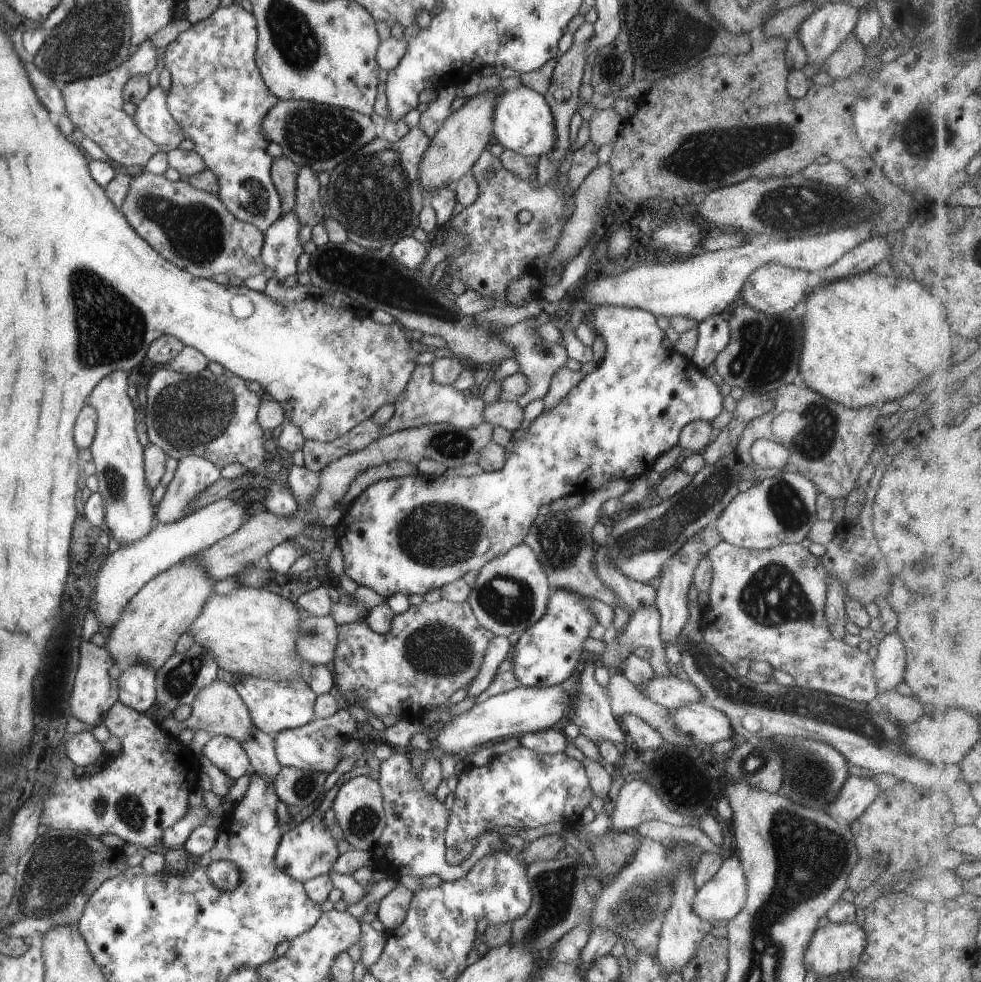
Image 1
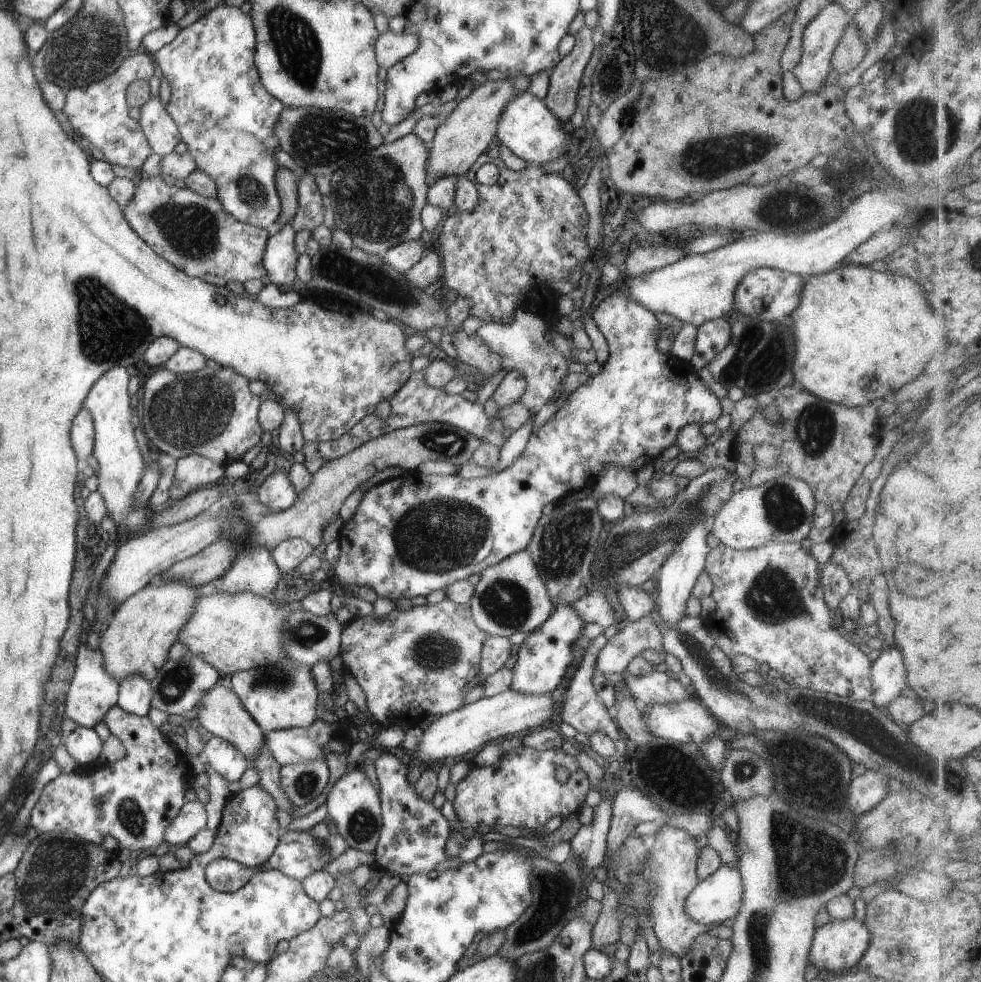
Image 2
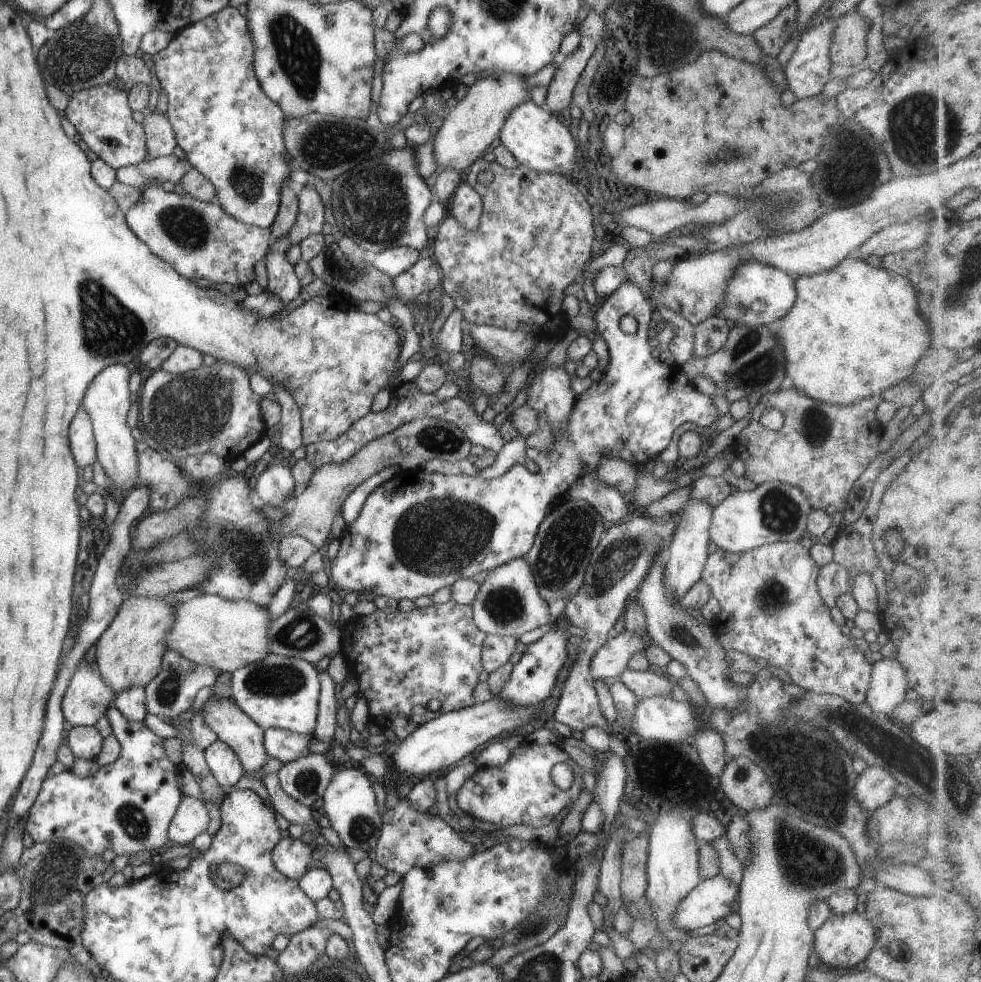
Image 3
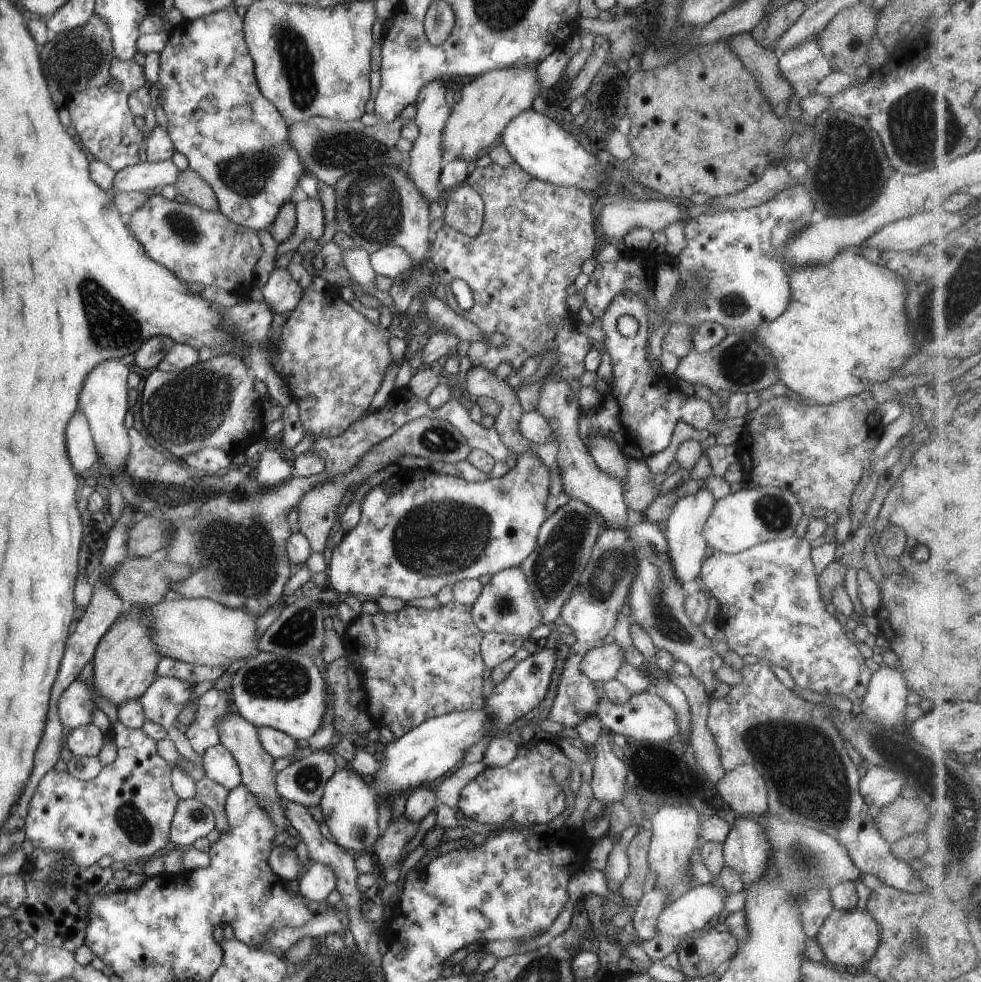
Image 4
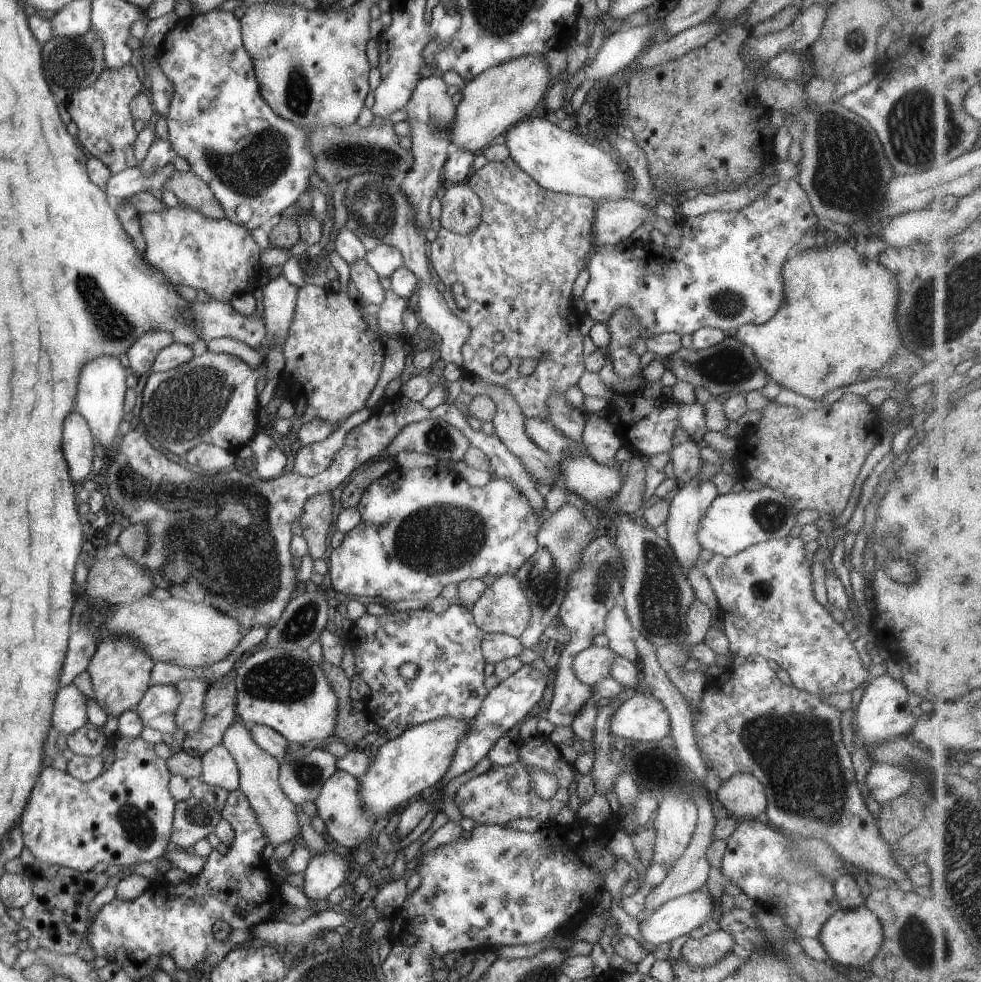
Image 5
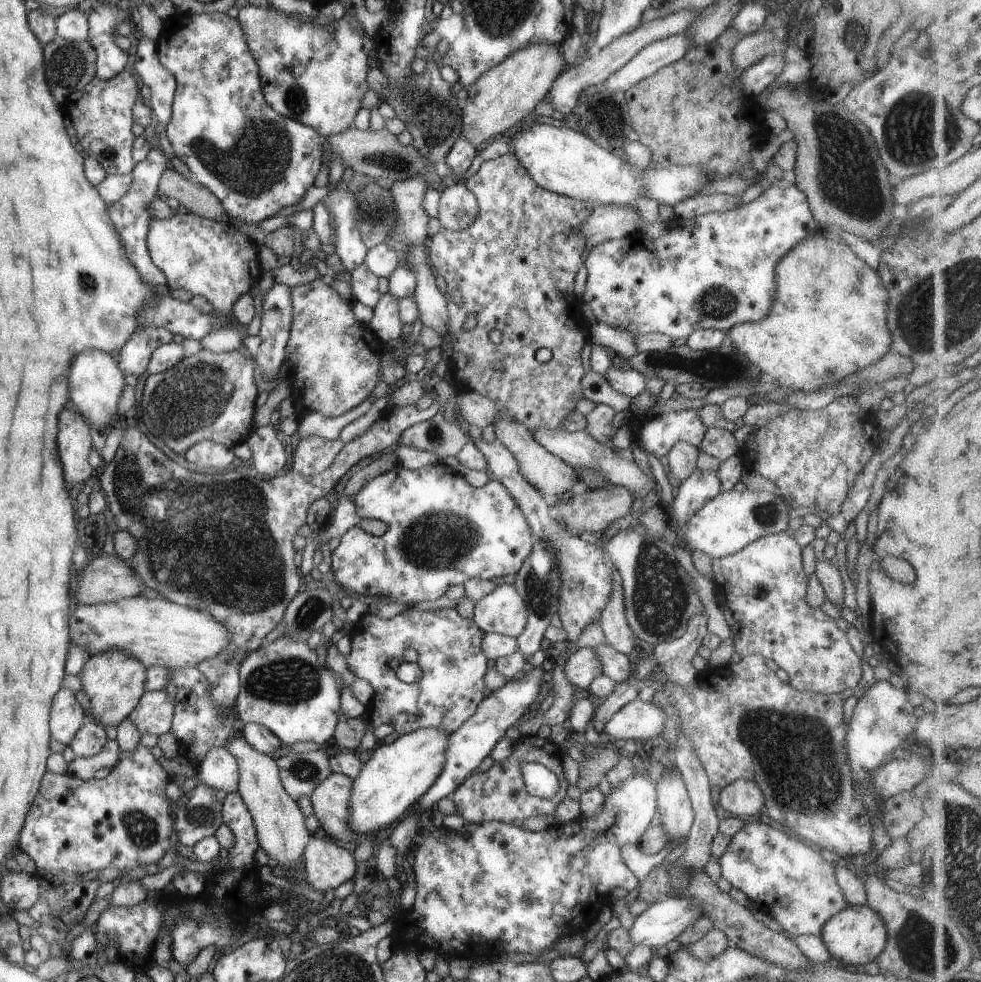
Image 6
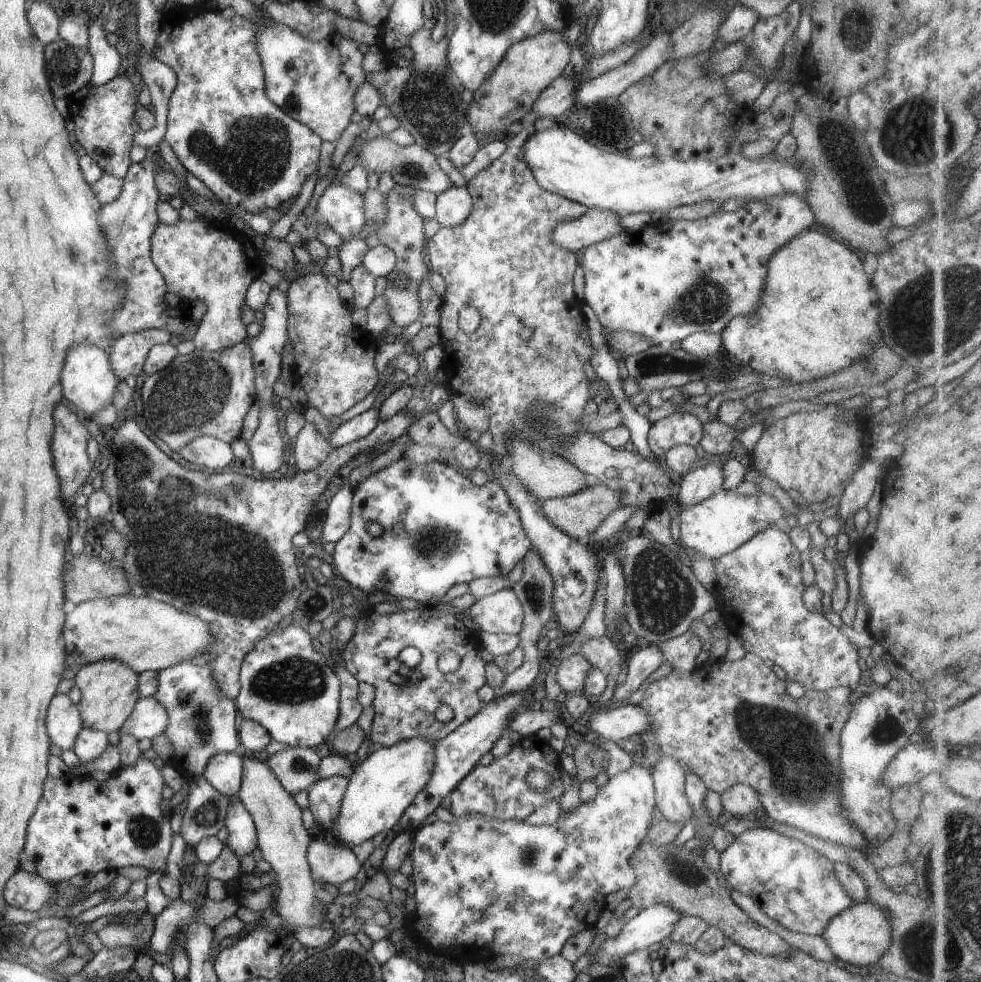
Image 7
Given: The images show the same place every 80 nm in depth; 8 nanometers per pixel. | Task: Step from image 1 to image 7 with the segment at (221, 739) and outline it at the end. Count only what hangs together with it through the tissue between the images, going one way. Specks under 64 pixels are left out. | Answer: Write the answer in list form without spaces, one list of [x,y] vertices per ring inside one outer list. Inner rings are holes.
[[[216,752],[205,763],[201,776],[222,795],[233,796],[239,790],[242,758],[231,752]]]

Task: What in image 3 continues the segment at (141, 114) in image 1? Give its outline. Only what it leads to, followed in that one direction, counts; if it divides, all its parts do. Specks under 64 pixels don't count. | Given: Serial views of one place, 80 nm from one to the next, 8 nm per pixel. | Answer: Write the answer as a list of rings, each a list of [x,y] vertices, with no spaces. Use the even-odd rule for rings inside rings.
[[[157,109],[148,113],[144,111],[141,125],[144,130],[147,154],[152,159],[171,154],[171,150],[175,148],[176,140],[172,126],[163,113]]]

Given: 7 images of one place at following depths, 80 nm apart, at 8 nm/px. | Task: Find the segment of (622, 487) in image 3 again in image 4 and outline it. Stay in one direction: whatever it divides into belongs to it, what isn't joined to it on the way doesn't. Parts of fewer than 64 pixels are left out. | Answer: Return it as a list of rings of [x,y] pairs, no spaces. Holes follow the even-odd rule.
[[[593,435],[587,444],[587,450],[602,471],[623,483],[628,475],[628,461],[621,454],[619,444],[609,437]]]

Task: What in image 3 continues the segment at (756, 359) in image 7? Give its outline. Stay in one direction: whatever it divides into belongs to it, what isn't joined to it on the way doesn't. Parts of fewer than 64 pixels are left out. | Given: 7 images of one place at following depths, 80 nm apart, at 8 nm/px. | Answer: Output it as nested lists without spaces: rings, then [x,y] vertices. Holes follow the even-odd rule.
[[[847,256],[841,262],[838,262],[837,266],[833,266],[829,270],[814,275],[795,276],[794,287],[796,288],[796,299],[793,306],[783,315],[783,318],[780,318],[771,326],[771,330],[775,332],[775,328],[779,326],[775,336],[779,338],[779,344],[782,346],[782,352],[785,355],[786,384],[793,386],[799,393],[803,393],[813,400],[830,405],[848,405],[865,397],[879,395],[886,388],[909,378],[914,371],[915,363],[931,347],[929,346],[930,328],[918,311],[916,290],[912,287],[910,280],[905,277],[893,274],[893,272],[884,268],[872,267],[861,259],[852,259]]]

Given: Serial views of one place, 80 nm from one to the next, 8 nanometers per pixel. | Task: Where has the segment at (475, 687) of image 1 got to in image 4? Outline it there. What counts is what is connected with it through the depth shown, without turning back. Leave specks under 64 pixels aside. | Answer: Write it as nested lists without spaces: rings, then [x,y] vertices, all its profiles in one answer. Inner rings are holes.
[[[484,633],[480,642],[484,668],[491,670],[500,662],[513,656],[523,644],[523,640],[523,637],[516,637],[507,633]]]

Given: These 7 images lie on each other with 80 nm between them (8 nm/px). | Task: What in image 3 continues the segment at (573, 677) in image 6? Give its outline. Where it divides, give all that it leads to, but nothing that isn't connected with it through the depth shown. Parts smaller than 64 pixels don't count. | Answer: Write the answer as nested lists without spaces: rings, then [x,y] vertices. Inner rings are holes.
[[[624,629],[615,637],[607,639],[590,658],[589,672],[595,681],[612,682],[627,668],[631,656],[649,646],[656,646],[650,634],[639,635]]]

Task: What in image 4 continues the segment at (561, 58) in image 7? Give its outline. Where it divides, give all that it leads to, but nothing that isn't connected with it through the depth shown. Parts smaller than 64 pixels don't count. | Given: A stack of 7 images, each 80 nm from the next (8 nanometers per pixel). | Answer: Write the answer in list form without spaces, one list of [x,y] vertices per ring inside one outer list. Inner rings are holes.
[[[525,65],[508,69],[493,69],[474,77],[462,86],[460,100],[450,110],[441,129],[440,149],[445,160],[449,157],[469,162],[483,152],[509,120],[522,110],[531,109],[533,99],[544,92],[537,83],[536,68]]]

